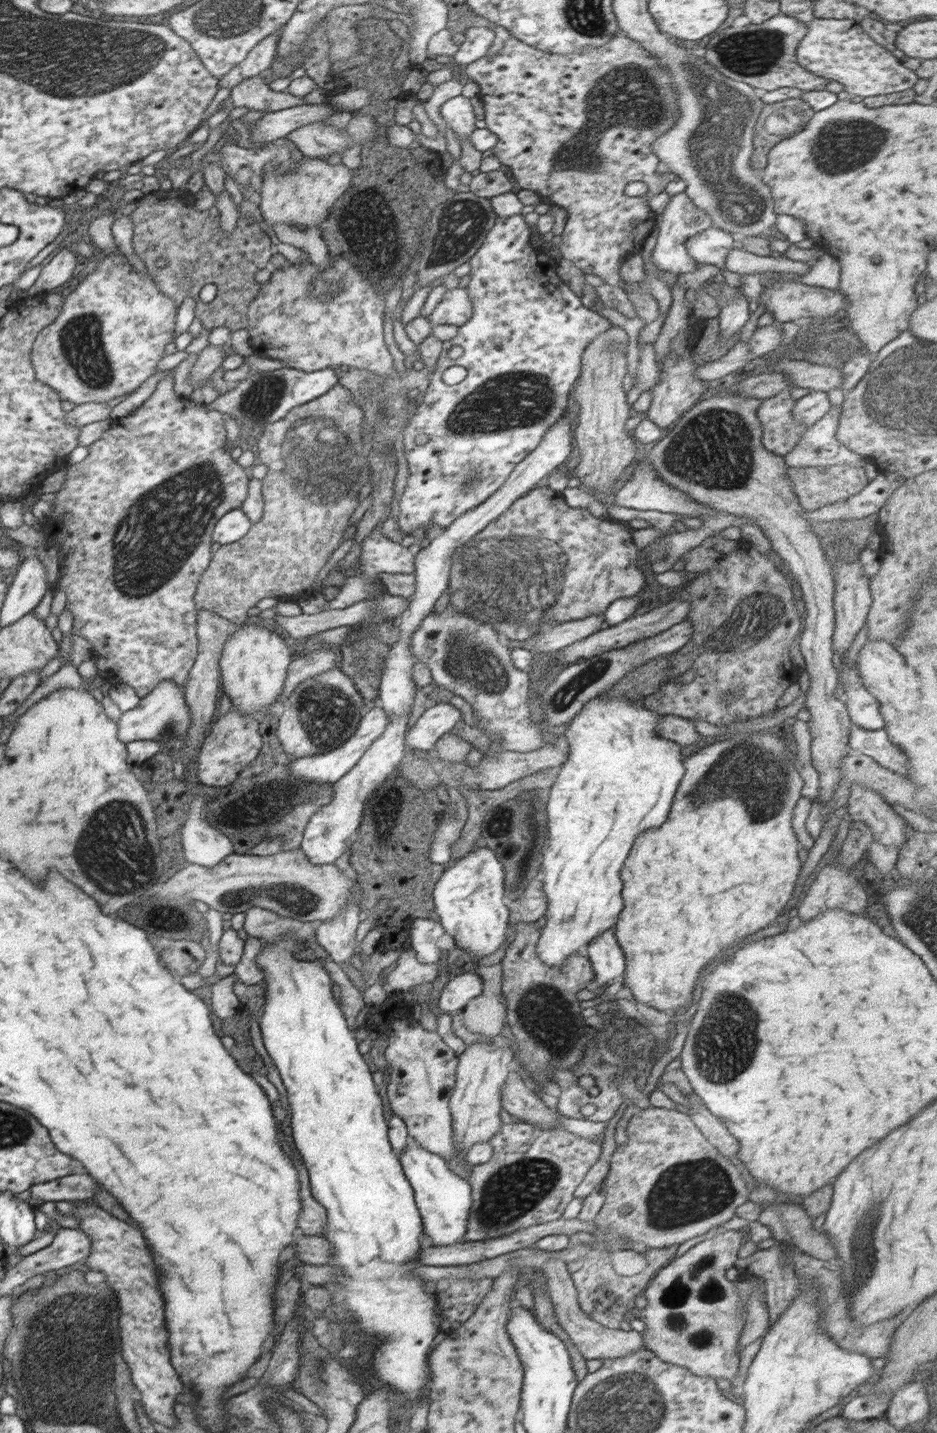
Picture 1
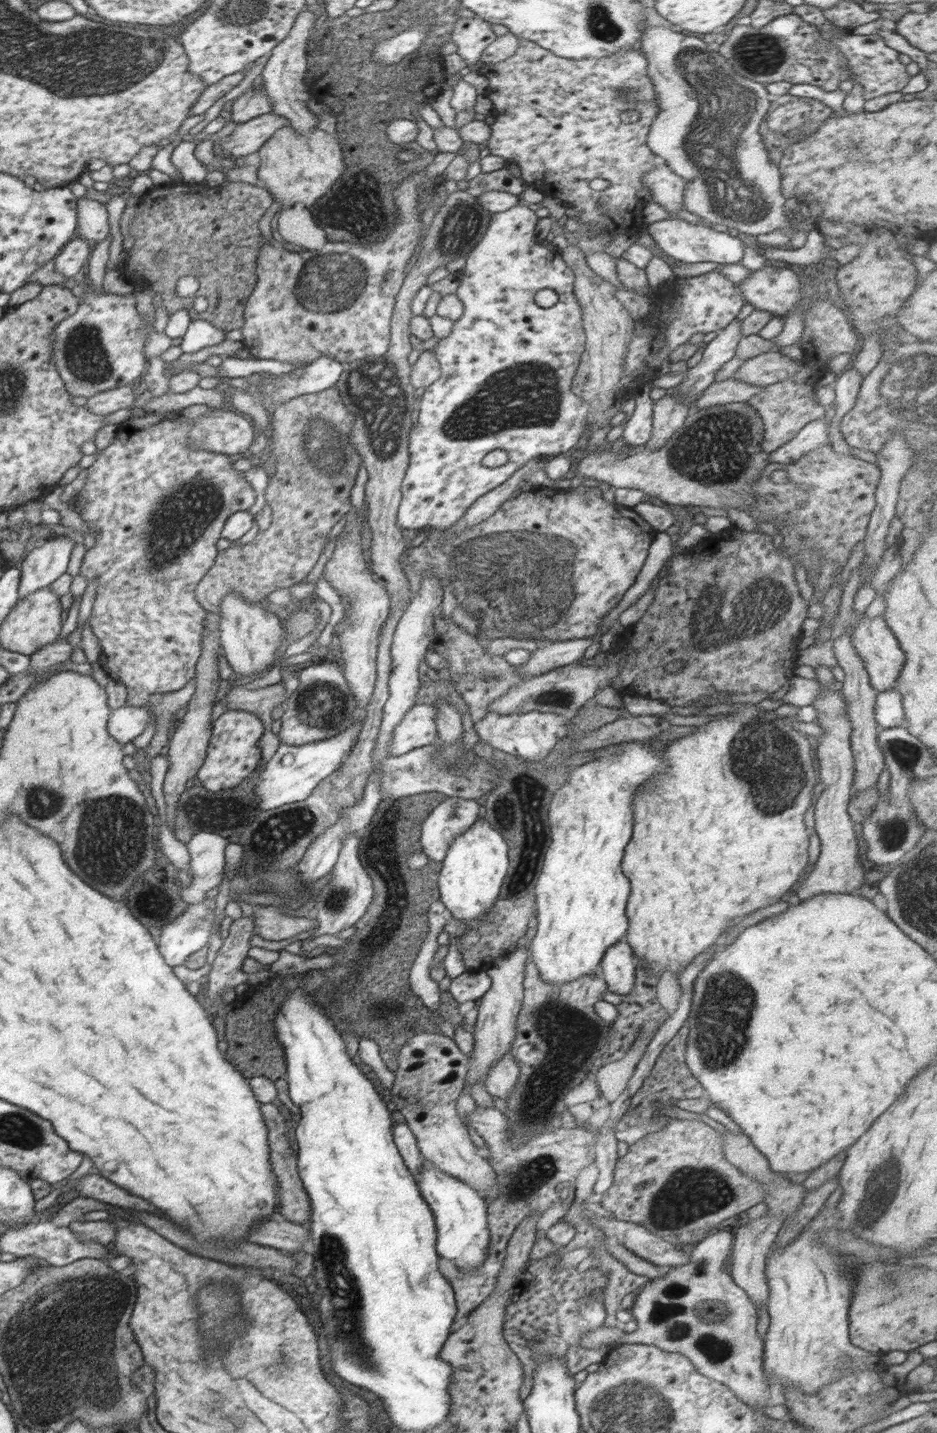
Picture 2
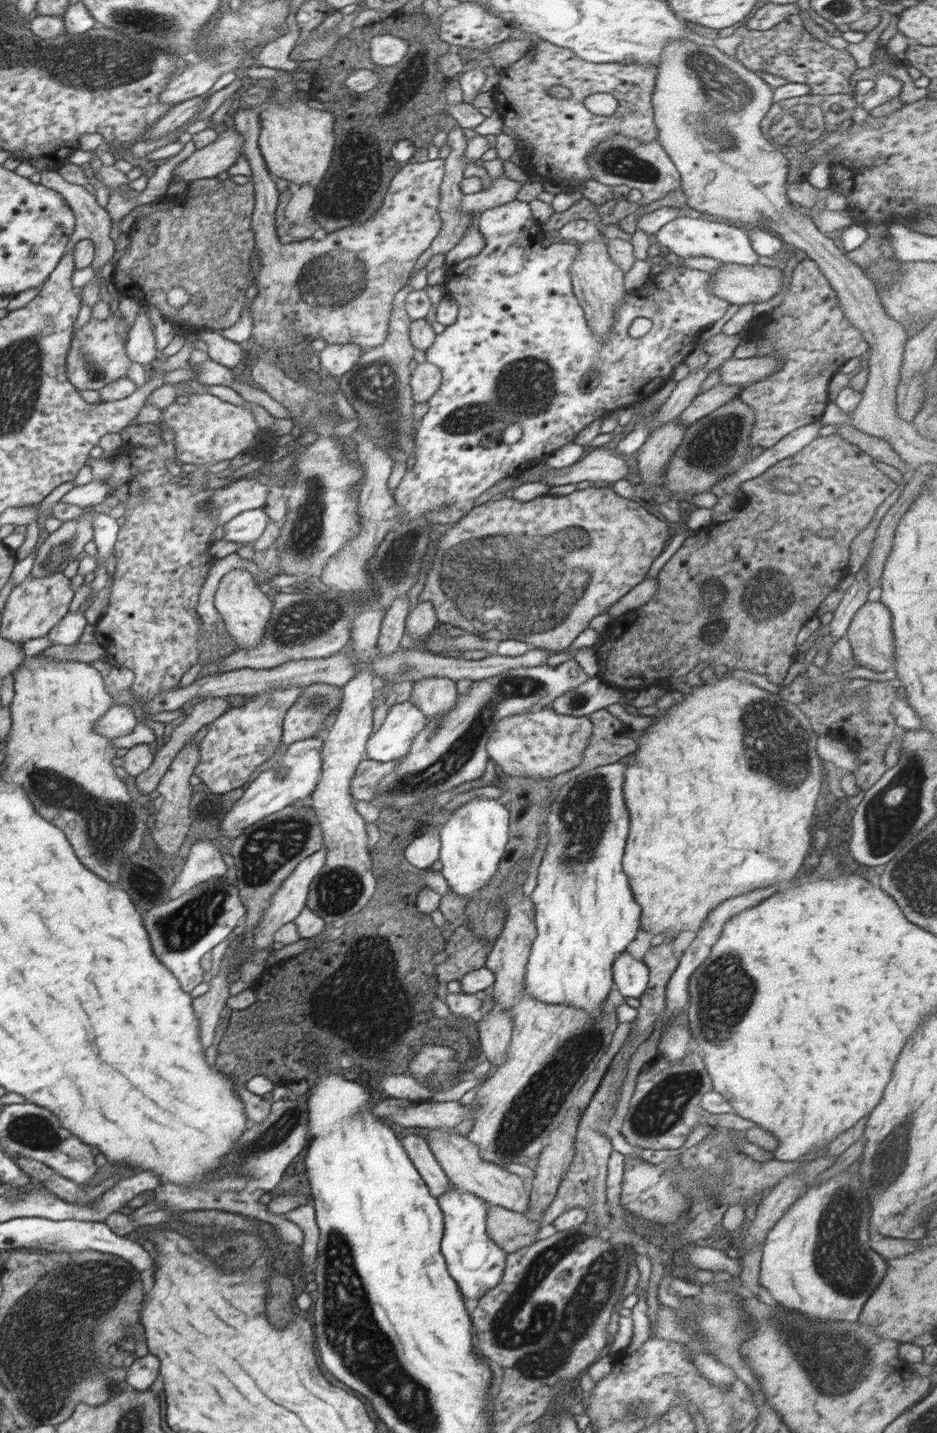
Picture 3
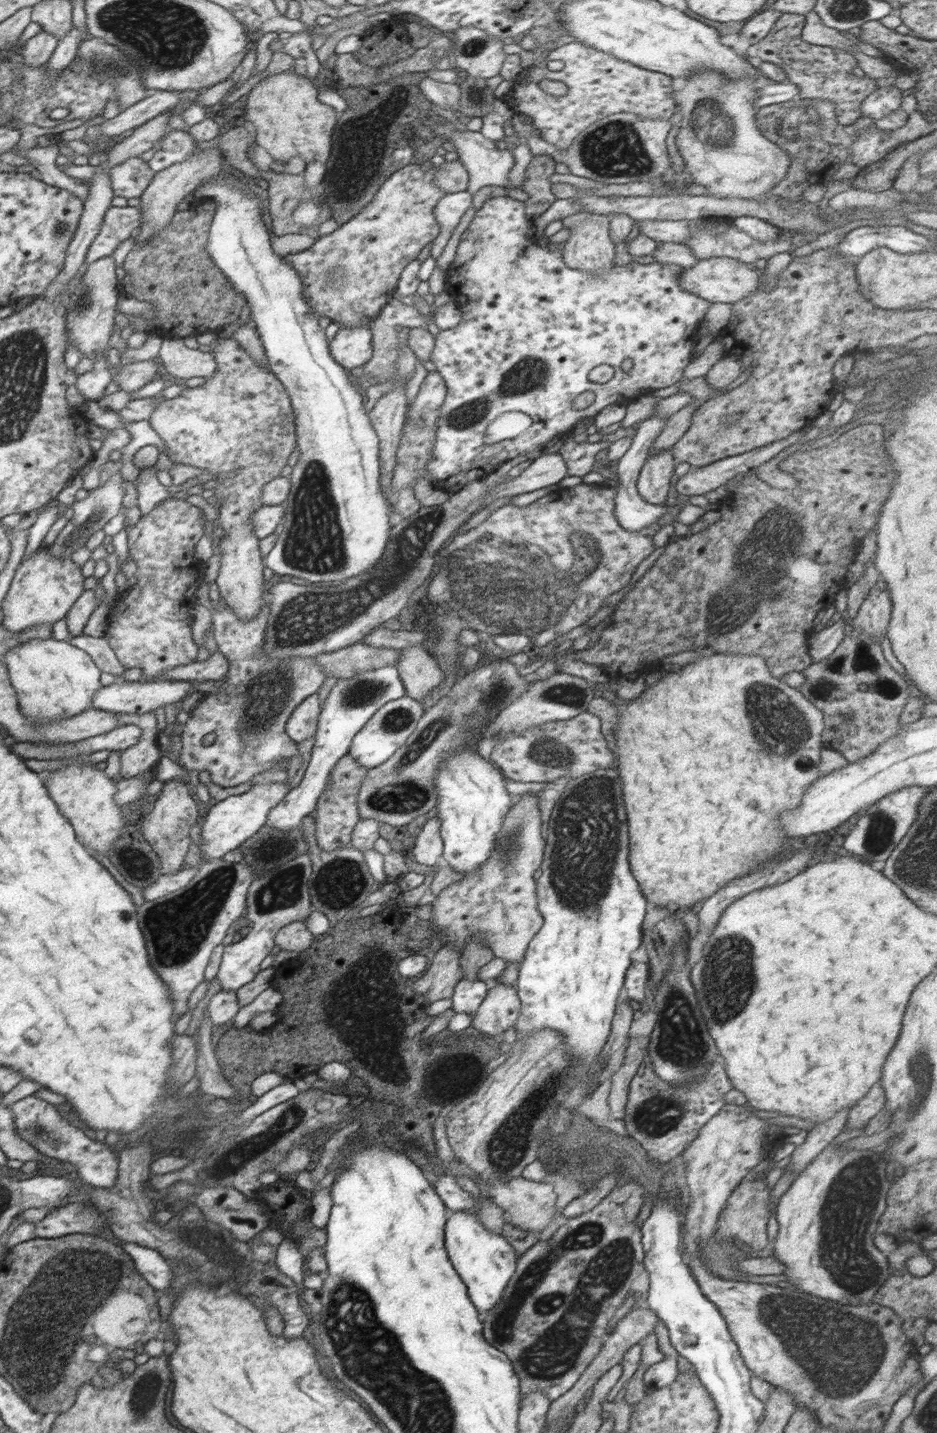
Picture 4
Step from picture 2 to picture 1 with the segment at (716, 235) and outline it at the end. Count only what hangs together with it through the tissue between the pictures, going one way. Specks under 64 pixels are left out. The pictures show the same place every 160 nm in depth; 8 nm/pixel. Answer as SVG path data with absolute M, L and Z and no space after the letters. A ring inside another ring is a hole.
M710 226L704 232L689 238L685 247L692 260L722 270L726 256L734 249L734 234L720 227Z

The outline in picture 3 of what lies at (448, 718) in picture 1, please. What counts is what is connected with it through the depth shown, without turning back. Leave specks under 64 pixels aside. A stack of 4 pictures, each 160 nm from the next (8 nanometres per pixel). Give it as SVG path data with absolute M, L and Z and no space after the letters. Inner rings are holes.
M410 700L395 704L380 729L370 734L366 743L367 758L383 763L403 758L418 733L426 727L426 719L418 705Z

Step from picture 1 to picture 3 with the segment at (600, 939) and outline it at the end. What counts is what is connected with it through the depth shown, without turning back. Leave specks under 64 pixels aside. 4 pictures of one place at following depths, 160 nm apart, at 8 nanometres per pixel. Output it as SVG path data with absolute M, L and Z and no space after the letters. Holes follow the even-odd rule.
M621 952L612 967L614 988L624 997L640 998L649 981L649 968L642 960L637 960L628 953Z

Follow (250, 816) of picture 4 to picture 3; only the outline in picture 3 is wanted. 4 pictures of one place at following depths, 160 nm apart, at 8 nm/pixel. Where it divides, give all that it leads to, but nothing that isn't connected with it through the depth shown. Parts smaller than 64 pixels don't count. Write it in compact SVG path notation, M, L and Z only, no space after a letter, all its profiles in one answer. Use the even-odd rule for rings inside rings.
M307 739L290 744L282 758L269 770L260 773L247 789L242 789L240 797L232 805L228 814L222 820L221 828L224 836L236 838L251 824L261 821L266 815L283 813L283 808L301 798L311 796L319 783L323 765L324 739Z

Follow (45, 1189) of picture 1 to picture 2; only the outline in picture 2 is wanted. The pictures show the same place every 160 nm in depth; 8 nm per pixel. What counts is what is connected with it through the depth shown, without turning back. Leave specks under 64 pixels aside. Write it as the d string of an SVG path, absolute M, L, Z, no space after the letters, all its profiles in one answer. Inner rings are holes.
M100 1174L82 1177L73 1189L80 1192L82 1197L93 1198L108 1205L146 1211L159 1217L162 1214L156 1207L148 1204L144 1198L130 1194Z

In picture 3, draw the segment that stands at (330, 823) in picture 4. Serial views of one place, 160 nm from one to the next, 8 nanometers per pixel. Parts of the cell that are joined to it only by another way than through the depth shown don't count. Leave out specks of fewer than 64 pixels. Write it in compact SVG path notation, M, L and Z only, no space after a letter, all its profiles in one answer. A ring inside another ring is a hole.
M368 758L364 759L356 767L356 772L352 777L350 792L353 801L373 800L377 796L377 786L381 780L393 772L398 763L398 760L383 763Z

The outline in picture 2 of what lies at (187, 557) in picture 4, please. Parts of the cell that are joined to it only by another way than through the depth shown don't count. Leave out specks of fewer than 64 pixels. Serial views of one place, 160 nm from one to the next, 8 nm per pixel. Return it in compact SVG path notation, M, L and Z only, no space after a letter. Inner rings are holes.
M146 411L145 415L136 418L129 418L123 425L119 426L112 443L97 452L95 463L86 469L86 484L78 492L77 498L85 498L85 505L78 510L81 518L95 526L95 542L92 548L88 549L84 555L79 574L86 577L89 583L95 576L98 576L98 588L96 588L96 598L90 616L90 626L93 633L99 638L102 645L101 659L103 665L112 668L116 678L122 680L126 685L127 699L126 707L148 707L151 710L151 720L148 729L142 735L136 737L132 744L137 748L145 748L150 744L156 733L157 720L152 710L152 705L148 697L152 694L165 694L166 692L176 692L184 688L190 680L195 678L196 664L202 654L203 626L208 617L204 608L196 601L196 588L199 580L208 572L208 569L215 563L215 558L219 553L216 549L216 542L221 538L221 530L229 516L239 510L249 510L256 500L256 495L252 485L242 471L234 469L230 455L210 452L204 449L193 449L187 443L189 432L191 431L192 421L179 422L180 417L177 412L153 413Z

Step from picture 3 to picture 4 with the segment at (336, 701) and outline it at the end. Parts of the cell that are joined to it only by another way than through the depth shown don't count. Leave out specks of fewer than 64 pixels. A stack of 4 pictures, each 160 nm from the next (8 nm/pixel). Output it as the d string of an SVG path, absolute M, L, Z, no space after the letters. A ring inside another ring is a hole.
M318 692L311 694L292 711L286 724L286 733L292 741L300 743L316 735L322 708L318 698Z

